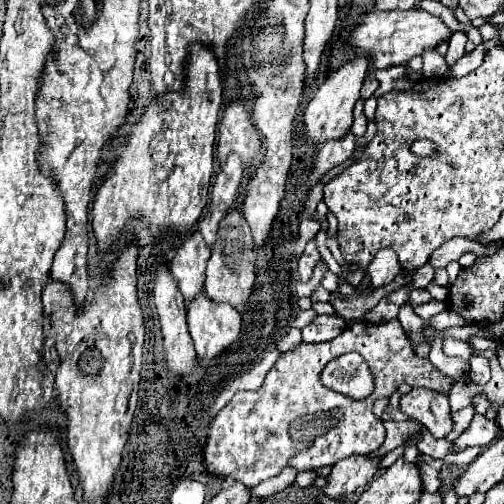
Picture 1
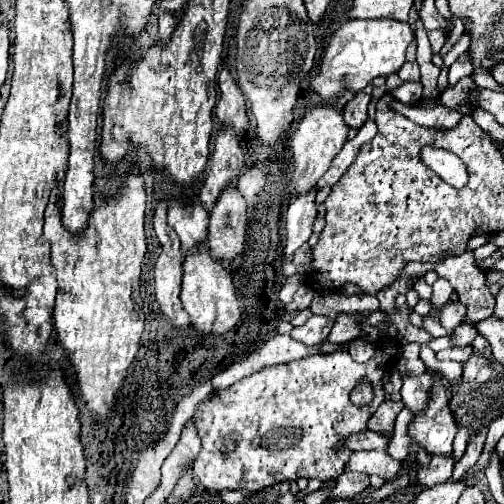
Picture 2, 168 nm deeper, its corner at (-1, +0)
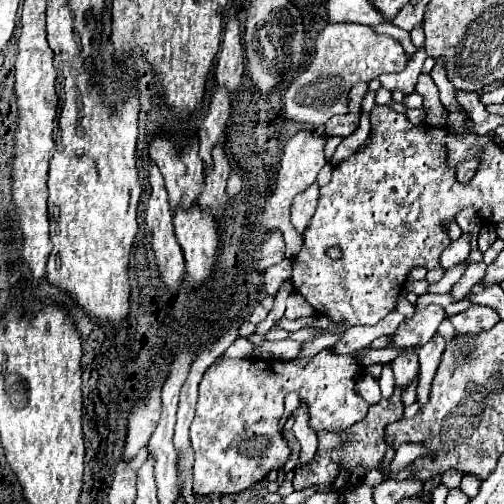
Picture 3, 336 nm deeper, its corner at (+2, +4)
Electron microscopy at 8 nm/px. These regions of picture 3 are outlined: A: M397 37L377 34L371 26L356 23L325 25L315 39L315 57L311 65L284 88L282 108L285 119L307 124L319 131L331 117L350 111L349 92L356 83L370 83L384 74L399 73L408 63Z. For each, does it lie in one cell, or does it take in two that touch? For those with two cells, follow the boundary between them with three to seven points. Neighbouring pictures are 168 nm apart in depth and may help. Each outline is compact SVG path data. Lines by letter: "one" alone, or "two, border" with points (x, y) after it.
A: one

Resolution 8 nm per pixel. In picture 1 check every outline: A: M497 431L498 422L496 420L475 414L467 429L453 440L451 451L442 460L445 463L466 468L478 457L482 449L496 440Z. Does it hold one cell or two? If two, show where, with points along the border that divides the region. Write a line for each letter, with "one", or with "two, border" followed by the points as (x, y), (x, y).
A: two, border (481, 449), (474, 444), (457, 452), (449, 451)

